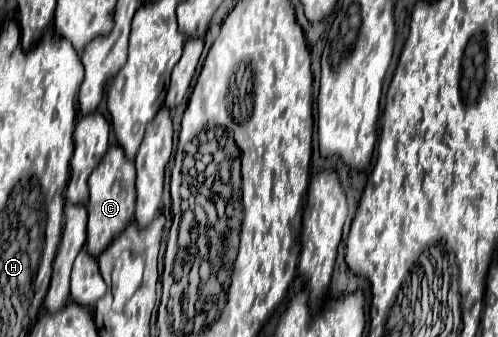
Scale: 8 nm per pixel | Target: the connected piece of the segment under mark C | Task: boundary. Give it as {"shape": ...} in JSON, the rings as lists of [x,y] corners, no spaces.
{"shape":[[[110,147],[98,165],[100,167],[94,169],[94,173],[88,179],[90,205],[88,205],[86,249],[92,257],[98,257],[106,249],[106,245],[110,245],[110,241],[114,237],[118,237],[118,233],[122,233],[122,229],[126,229],[126,225],[134,217],[134,203],[136,203],[136,201],[132,201],[132,199],[136,199],[136,193],[132,197],[132,181],[136,181],[136,169],[134,169],[134,161],[126,159],[124,149]]]}

